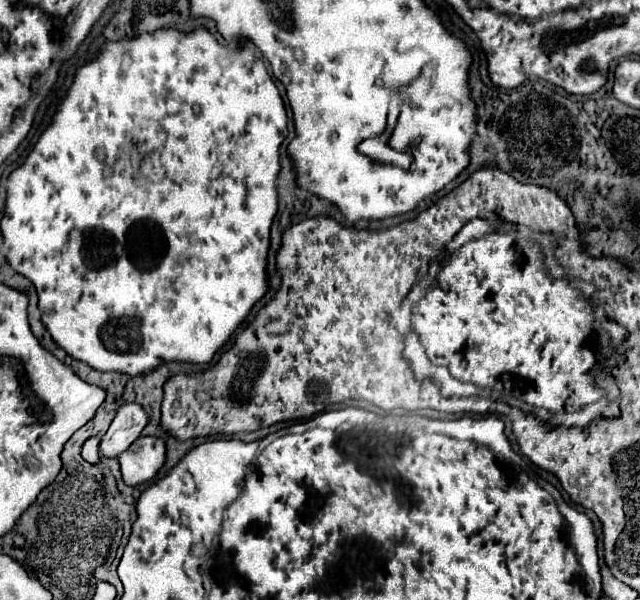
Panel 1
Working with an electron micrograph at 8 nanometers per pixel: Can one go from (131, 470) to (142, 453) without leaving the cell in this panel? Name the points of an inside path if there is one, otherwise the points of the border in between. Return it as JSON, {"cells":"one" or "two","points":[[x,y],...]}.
{"cells":"one","points":[[131,460]]}

